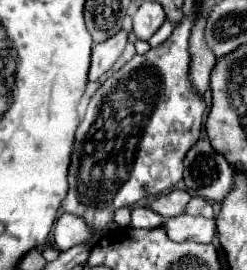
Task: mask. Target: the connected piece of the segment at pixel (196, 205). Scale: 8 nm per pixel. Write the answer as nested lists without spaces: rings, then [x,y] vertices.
[[[193,196],[191,202],[187,204],[187,210],[185,210],[185,212],[191,214],[191,216],[213,218],[213,208],[211,208],[211,204],[209,204],[205,198],[201,198],[201,196]]]

